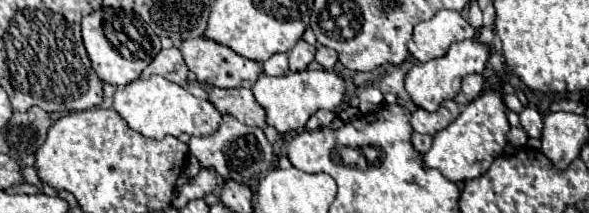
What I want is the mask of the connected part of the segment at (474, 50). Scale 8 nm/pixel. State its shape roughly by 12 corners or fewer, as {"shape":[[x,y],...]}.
{"shape":[[456,42],[416,64],[404,80],[410,100],[436,112],[462,78],[482,72],[488,46]]}

